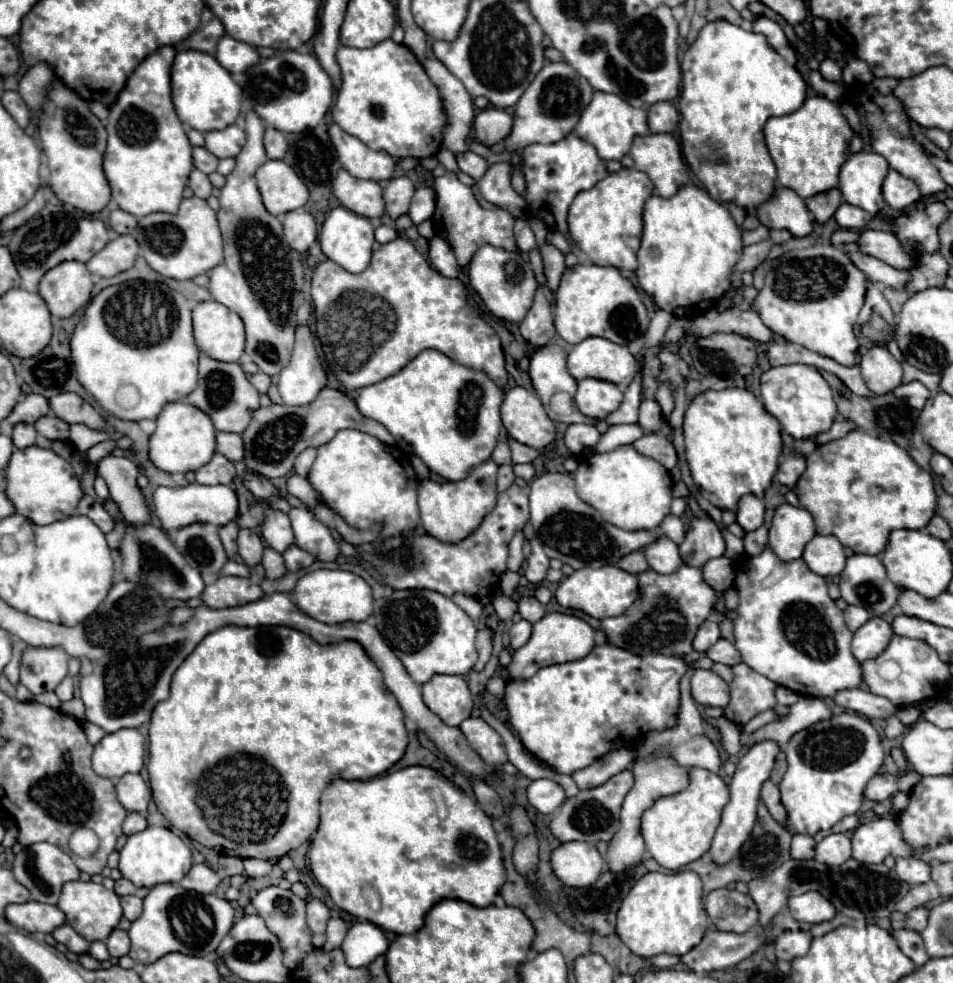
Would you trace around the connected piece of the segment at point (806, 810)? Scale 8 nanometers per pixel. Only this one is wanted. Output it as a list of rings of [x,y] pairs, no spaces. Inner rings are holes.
[[[855,713],[835,715],[829,721],[815,723],[813,727],[795,733],[787,743],[785,755],[789,767],[783,781],[779,783],[781,801],[787,809],[785,827],[791,833],[805,833],[805,835],[815,835],[821,829],[831,829],[843,817],[857,813],[863,803],[863,789],[867,781],[879,773],[879,767],[883,765],[883,757],[885,757],[875,727],[865,717]]]

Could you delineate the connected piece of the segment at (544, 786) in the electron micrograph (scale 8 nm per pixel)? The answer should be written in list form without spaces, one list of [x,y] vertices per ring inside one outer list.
[[[551,779],[531,781],[527,787],[527,799],[539,813],[553,813],[565,801],[565,791]]]

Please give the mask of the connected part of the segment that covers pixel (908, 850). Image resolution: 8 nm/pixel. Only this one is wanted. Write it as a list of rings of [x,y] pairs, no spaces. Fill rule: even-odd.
[[[879,817],[869,823],[861,823],[851,837],[853,859],[863,863],[883,863],[887,855],[891,857],[911,857],[921,855],[929,847],[913,847],[903,839],[899,823],[895,819]]]

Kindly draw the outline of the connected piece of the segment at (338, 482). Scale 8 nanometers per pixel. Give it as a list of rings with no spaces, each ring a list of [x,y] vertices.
[[[343,429],[331,441],[317,447],[317,459],[309,471],[309,483],[321,493],[325,505],[355,529],[383,523],[383,539],[401,535],[419,523],[417,481],[407,453],[357,429]]]

